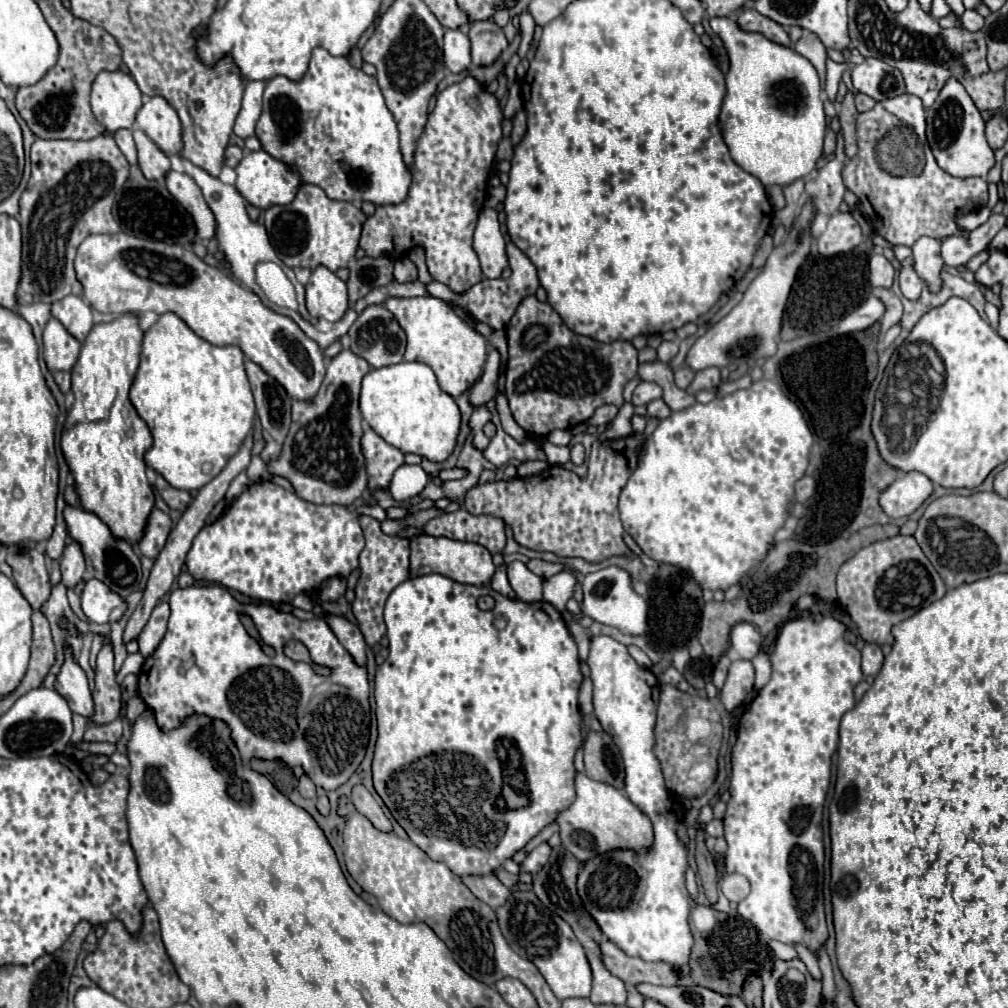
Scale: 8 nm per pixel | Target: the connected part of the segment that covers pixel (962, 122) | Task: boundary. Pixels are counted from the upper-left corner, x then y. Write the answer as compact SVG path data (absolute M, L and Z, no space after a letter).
M955 78L945 84L935 104L927 110L927 142L939 168L957 178L985 178L995 164L993 150L985 140L985 122L981 118L981 112L975 108L965 88Z

